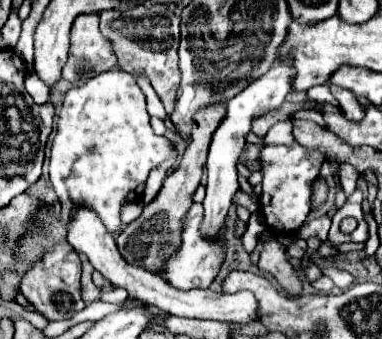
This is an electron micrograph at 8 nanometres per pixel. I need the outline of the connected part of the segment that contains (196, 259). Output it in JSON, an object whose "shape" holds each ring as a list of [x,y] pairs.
{"shape":[[[192,204],[192,208],[188,210],[188,214],[182,218],[182,236],[180,236],[180,244],[176,248],[176,252],[172,256],[168,256],[162,264],[162,270],[158,272],[170,286],[174,286],[176,290],[192,290],[192,288],[208,288],[212,284],[212,280],[218,276],[218,270],[224,262],[224,242],[204,242],[198,234],[198,226],[202,220],[202,204]]]}

